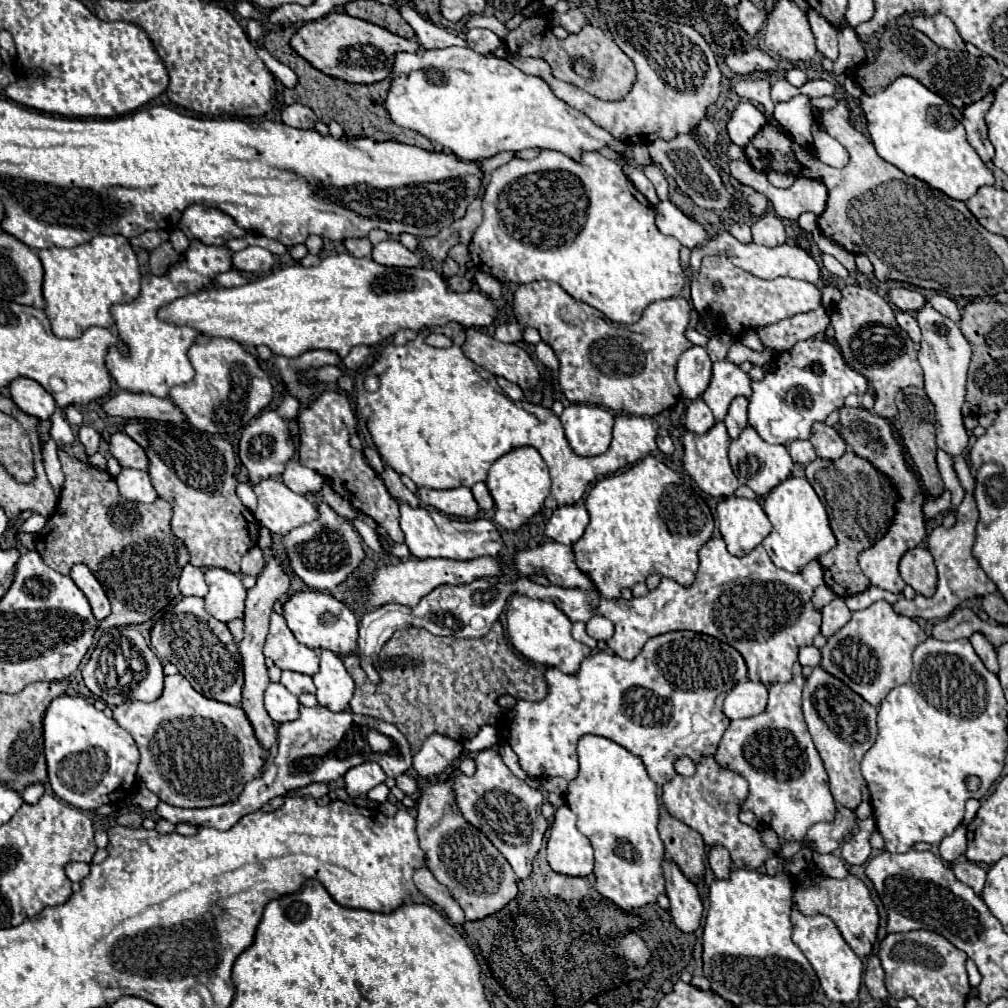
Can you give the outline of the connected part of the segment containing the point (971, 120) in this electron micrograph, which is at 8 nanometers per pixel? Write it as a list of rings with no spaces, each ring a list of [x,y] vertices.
[[[984,96],[982,100],[978,100],[976,104],[970,104],[962,114],[964,114],[964,128],[966,128],[966,138],[970,142],[970,146],[978,152],[978,156],[982,158],[982,162],[988,162],[992,160],[994,152],[990,148],[990,142],[988,142],[988,128],[986,128],[986,122],[984,122],[984,116],[986,112],[990,110],[992,106],[992,96]]]

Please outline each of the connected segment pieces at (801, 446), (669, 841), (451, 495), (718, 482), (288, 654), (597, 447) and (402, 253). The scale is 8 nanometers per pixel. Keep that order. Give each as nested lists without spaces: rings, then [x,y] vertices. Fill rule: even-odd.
[[[796,440],[788,446],[790,450],[790,456],[794,462],[798,464],[810,464],[812,460],[816,460],[816,452],[814,452],[814,446],[810,444],[810,440]]]
[[[660,808],[660,838],[664,840],[666,856],[682,870],[682,874],[694,884],[702,882],[706,846],[700,836],[686,824],[680,824],[680,820],[672,820],[672,816]]]
[[[420,488],[418,498],[422,504],[432,506],[448,516],[460,516],[460,518],[474,518],[480,510],[478,502],[474,500],[470,488],[452,488],[452,490],[430,490]]]
[[[716,422],[704,436],[694,434],[694,432],[686,432],[682,438],[682,444],[684,444],[684,468],[706,494],[710,494],[714,498],[726,498],[740,486],[740,482],[734,476],[730,462],[728,462],[730,436],[728,436],[722,422]]]
[[[270,614],[270,630],[262,652],[266,658],[272,658],[274,664],[282,670],[292,670],[308,676],[314,676],[318,672],[318,652],[310,650],[294,638],[282,614]]]
[[[570,404],[564,408],[560,422],[570,448],[578,456],[598,456],[608,450],[614,424],[614,416],[608,410],[588,404]]]
[[[386,240],[374,246],[372,258],[384,266],[418,266],[418,256],[398,240]]]

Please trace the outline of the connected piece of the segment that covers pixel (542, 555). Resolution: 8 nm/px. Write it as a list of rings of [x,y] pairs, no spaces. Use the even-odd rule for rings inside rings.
[[[546,542],[534,550],[520,552],[514,558],[514,566],[524,576],[544,574],[556,586],[576,586],[580,590],[596,590],[592,580],[584,576],[574,564],[574,556],[570,548],[558,542]]]

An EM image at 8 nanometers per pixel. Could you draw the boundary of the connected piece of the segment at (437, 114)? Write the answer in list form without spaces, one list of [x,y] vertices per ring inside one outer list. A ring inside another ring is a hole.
[[[458,46],[436,52],[420,48],[414,54],[396,54],[394,78],[388,92],[386,108],[390,112],[390,118],[398,126],[420,132],[434,144],[446,146],[460,160],[468,162],[482,162],[486,158],[496,156],[498,152],[518,152],[526,148],[556,150],[580,162],[580,156],[584,152],[598,152],[604,146],[614,148],[618,154],[624,154],[624,150],[628,148],[626,142],[614,138],[610,132],[596,126],[584,112],[556,98],[542,78],[524,74],[504,58],[500,60],[494,56],[482,56],[470,48]]]

